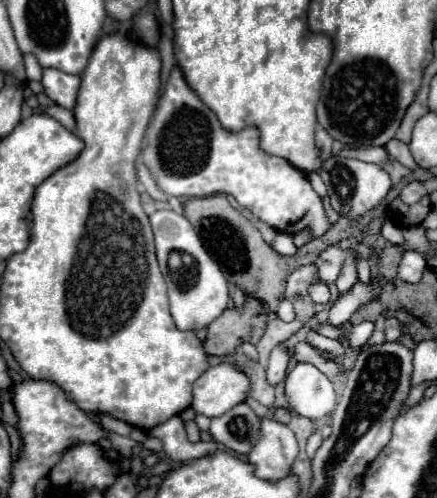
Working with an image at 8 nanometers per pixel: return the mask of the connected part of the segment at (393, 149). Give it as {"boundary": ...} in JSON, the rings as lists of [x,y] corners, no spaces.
{"boundary":[[[391,140],[385,148],[387,148],[387,152],[389,152],[397,162],[401,162],[403,166],[407,166],[409,170],[415,170],[415,168],[417,168],[417,164],[415,164],[415,160],[413,160],[407,144],[403,144],[403,142],[399,142],[399,140]]]}

